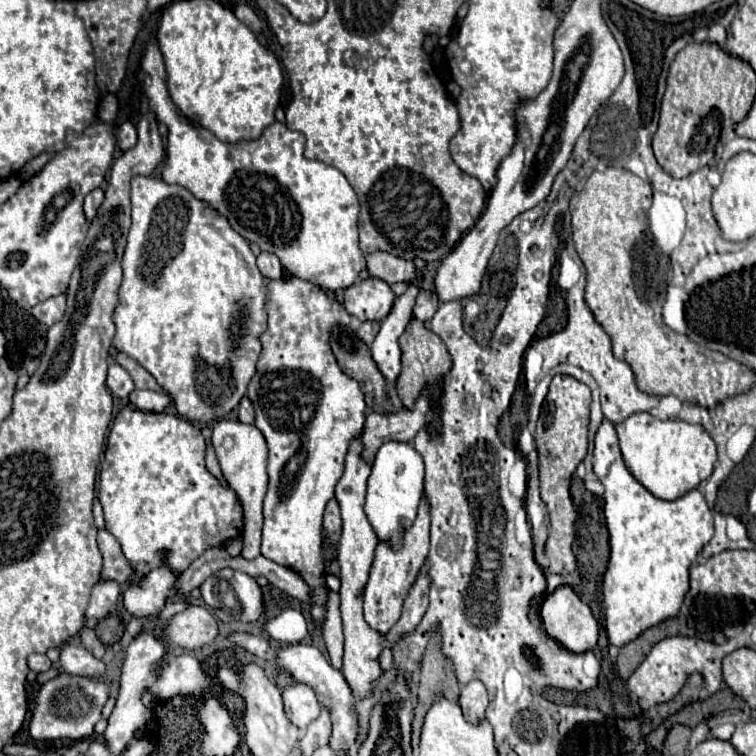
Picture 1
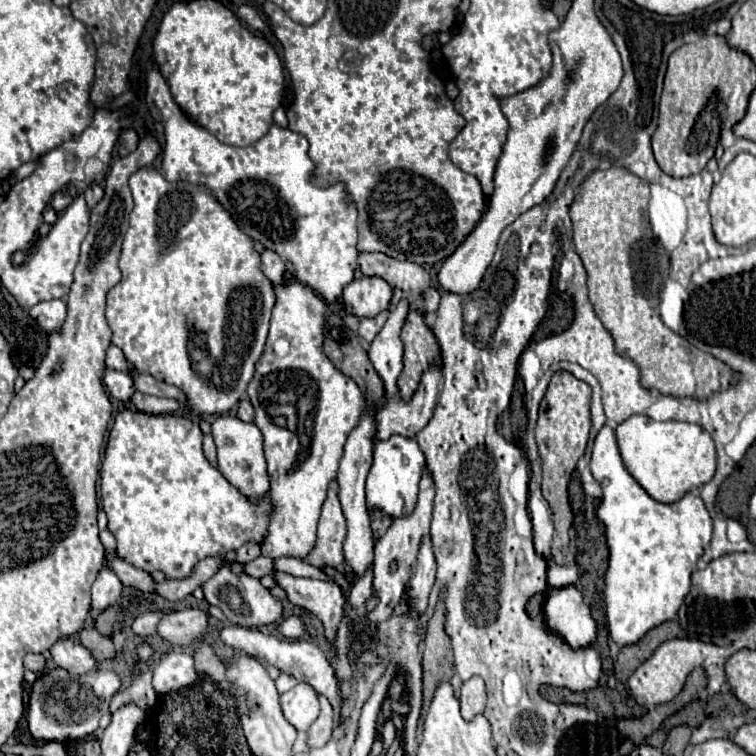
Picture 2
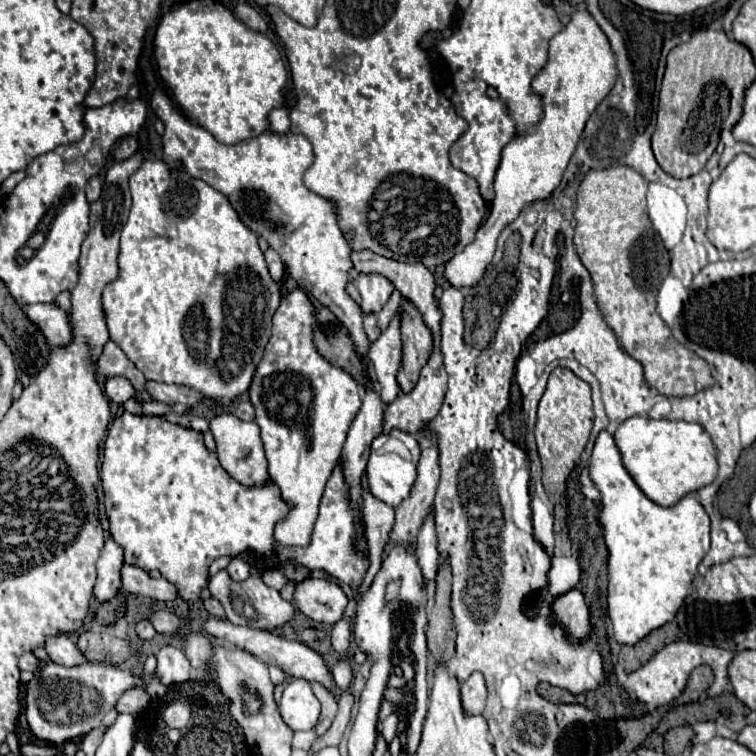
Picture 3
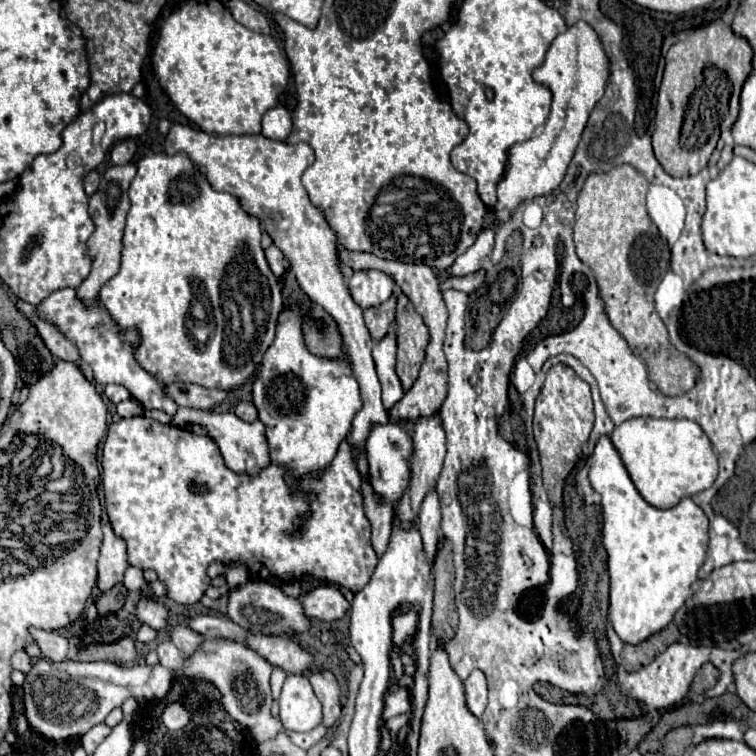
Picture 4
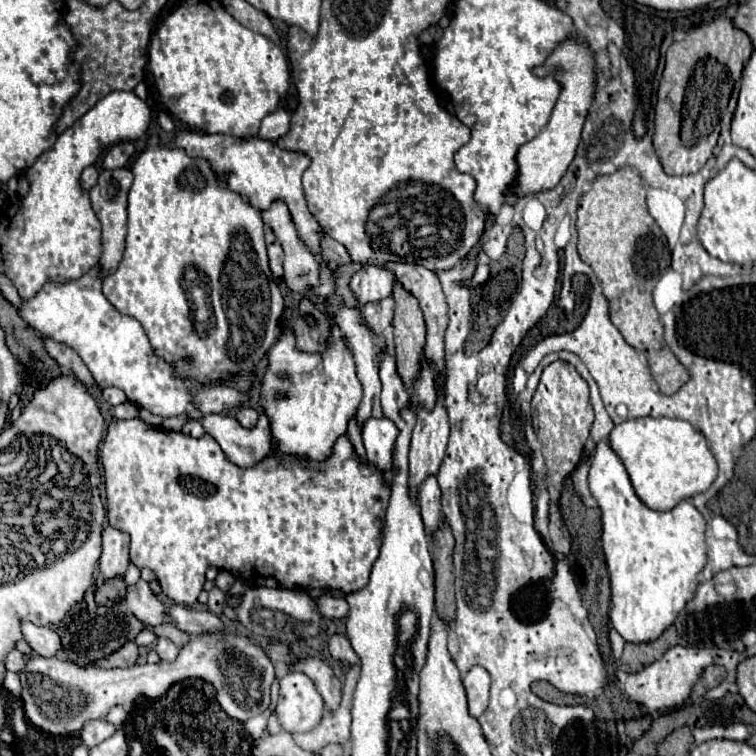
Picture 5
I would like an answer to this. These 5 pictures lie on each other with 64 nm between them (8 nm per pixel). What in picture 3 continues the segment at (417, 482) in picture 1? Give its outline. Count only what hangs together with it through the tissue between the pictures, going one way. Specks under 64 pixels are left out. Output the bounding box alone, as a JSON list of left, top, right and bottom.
[368,430,420,506]

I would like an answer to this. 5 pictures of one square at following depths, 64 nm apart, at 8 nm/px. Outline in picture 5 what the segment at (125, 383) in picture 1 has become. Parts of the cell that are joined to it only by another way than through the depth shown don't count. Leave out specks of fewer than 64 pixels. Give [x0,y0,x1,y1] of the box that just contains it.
[102,388,128,406]

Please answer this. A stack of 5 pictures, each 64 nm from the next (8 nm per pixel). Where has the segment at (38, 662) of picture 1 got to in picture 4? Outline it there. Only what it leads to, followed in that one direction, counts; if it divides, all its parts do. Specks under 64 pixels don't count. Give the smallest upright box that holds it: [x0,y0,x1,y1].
[12,650,32,672]

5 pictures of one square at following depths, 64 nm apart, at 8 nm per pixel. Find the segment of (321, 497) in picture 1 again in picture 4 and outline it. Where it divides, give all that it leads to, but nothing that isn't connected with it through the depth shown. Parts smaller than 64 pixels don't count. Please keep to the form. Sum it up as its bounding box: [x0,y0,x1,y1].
[252,308,362,488]

